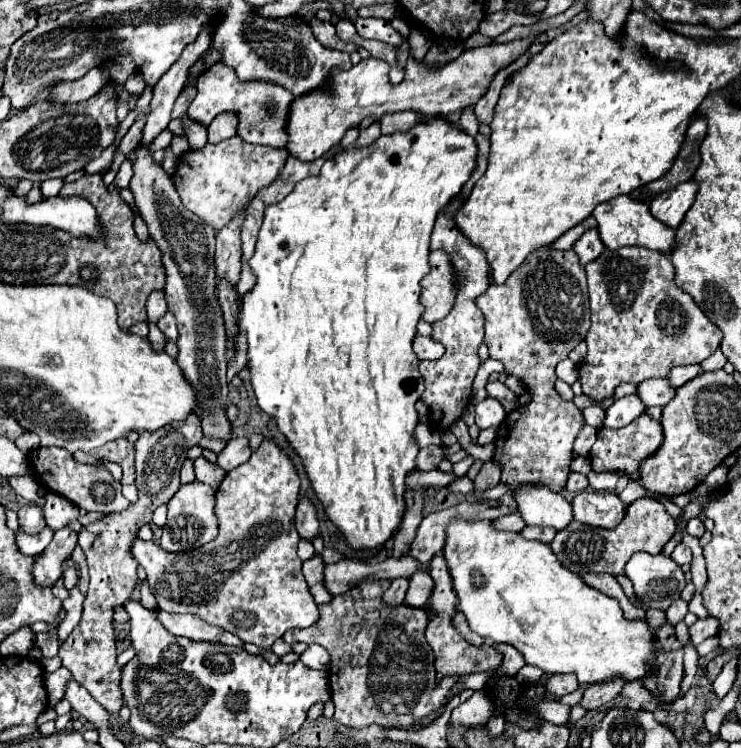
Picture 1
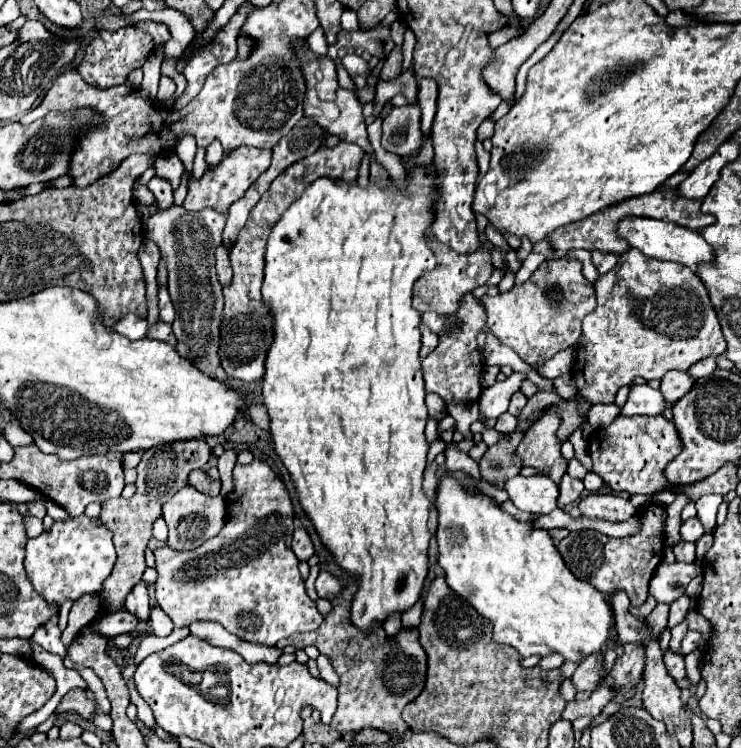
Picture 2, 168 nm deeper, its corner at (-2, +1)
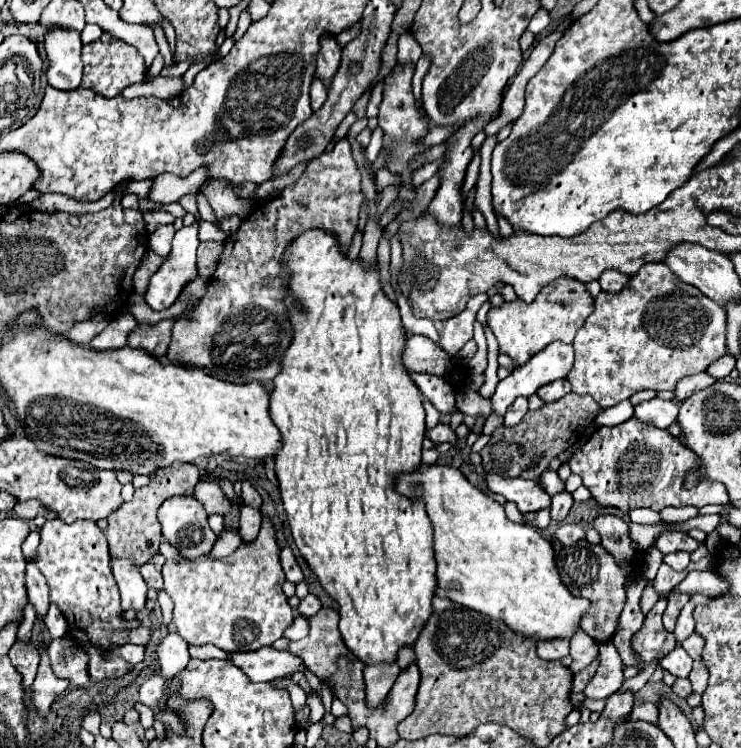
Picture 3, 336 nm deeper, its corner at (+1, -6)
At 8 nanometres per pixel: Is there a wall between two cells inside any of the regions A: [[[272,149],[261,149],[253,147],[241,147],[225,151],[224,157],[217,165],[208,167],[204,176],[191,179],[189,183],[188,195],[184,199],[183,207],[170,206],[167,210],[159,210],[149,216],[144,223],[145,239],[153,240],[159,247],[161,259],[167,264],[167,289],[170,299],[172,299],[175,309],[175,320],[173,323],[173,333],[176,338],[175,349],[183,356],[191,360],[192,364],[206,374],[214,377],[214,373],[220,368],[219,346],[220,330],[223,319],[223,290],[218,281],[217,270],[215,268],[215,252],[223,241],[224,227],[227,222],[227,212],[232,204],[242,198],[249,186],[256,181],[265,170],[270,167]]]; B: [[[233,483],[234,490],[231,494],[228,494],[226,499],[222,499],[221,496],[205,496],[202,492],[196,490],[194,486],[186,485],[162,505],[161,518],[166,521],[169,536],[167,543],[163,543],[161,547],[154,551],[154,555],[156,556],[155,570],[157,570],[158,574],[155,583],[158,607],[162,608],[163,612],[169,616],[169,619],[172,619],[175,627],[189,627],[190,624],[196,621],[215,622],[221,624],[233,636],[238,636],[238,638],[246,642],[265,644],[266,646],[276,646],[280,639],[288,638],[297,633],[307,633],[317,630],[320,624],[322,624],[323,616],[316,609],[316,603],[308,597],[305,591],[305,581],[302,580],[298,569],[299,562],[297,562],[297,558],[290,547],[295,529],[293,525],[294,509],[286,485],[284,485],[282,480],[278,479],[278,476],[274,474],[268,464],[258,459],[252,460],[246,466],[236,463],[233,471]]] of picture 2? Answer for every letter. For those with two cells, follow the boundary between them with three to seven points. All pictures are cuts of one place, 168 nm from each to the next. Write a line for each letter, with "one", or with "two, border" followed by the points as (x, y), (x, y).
A: two, border (182, 207), (193, 212), (210, 207), (226, 213)
B: two, border (225, 499), (226, 516), (223, 526), (216, 535), (189, 550), (176, 549), (166, 543)

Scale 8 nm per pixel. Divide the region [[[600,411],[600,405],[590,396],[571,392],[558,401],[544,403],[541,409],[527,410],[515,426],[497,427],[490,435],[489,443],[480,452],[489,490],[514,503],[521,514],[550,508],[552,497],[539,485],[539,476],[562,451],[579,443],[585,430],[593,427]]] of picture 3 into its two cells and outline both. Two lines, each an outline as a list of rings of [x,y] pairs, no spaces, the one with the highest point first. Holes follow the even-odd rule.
[[[573,392],[558,401],[544,403],[541,409],[527,410],[517,425],[501,425],[493,431],[490,435],[491,440],[480,452],[483,457],[482,469],[485,474],[494,472],[506,477],[538,481],[541,473],[549,468],[551,462],[558,458],[562,451],[579,443],[585,430],[593,427],[600,411],[600,405],[593,398]]]
[[[489,472],[485,478],[489,490],[514,503],[521,514],[536,513],[551,506],[551,495],[538,481],[506,477],[494,472]]]

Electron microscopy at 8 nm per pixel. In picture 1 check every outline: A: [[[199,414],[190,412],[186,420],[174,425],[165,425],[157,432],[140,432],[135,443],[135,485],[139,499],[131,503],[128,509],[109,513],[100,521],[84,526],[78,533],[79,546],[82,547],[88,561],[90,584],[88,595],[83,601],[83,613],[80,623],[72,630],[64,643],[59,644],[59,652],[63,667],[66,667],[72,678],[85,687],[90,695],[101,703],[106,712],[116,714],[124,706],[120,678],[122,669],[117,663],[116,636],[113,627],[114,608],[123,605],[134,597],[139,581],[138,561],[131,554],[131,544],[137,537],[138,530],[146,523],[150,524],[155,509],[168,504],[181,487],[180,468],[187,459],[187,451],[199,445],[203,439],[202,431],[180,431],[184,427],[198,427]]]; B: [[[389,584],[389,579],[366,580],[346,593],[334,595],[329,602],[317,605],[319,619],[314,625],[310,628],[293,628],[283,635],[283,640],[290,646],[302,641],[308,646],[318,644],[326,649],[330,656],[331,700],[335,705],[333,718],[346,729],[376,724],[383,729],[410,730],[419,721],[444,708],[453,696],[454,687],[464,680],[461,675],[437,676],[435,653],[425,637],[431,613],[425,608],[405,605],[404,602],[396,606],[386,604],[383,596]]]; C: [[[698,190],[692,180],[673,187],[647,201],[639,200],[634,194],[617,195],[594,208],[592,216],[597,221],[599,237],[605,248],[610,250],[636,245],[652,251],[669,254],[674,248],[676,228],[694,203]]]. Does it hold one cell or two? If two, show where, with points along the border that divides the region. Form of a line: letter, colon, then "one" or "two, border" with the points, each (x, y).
A: one
B: one
C: two, border (649, 202), (649, 211), (675, 230)

